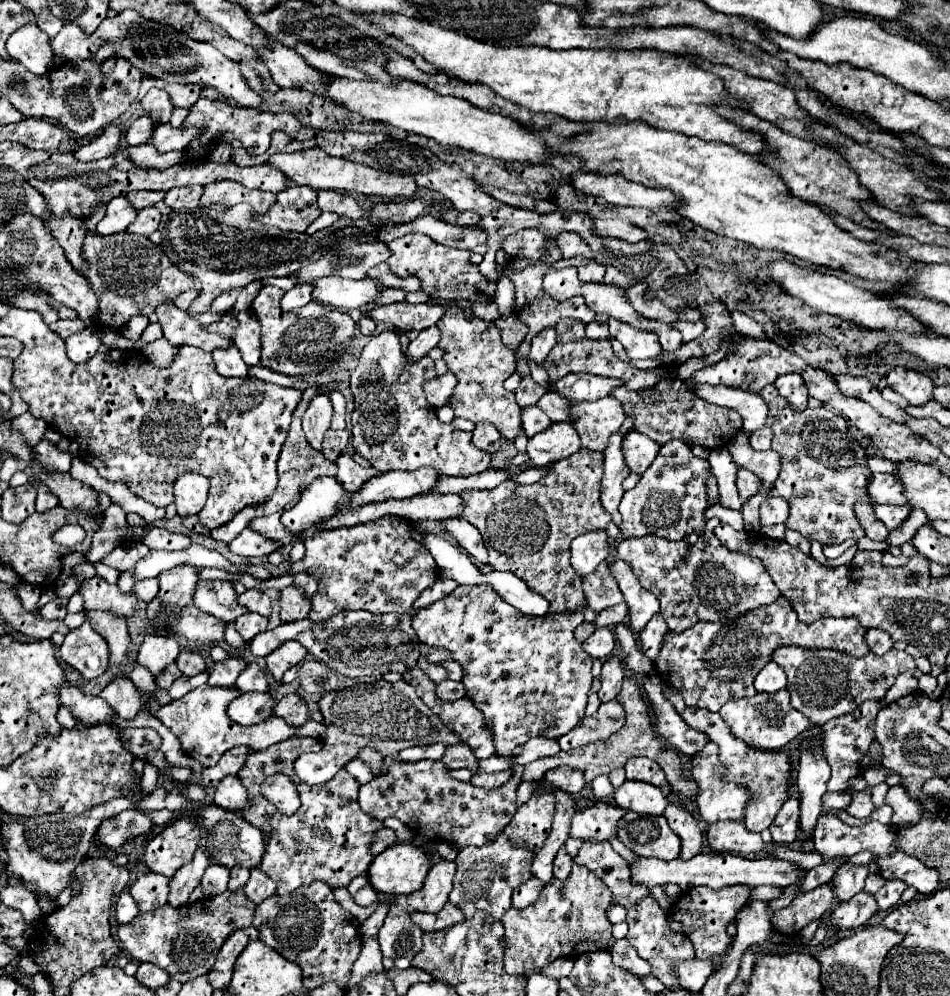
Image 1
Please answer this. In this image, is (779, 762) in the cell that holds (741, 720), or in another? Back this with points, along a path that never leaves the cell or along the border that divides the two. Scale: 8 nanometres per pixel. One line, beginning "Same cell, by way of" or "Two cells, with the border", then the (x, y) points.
Two cells, with the border (719, 714), (730, 728), (730, 733), (734, 737), (743, 739), (749, 746), (763, 750), (783, 750)

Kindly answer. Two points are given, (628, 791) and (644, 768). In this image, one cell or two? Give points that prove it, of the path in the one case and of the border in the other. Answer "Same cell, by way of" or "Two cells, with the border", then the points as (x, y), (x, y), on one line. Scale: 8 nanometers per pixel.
Two cells, with the border (626, 779), (630, 781), (648, 782), (649, 784), (652, 784), (653, 786), (660, 788), (663, 791), (664, 795), (669, 796)

